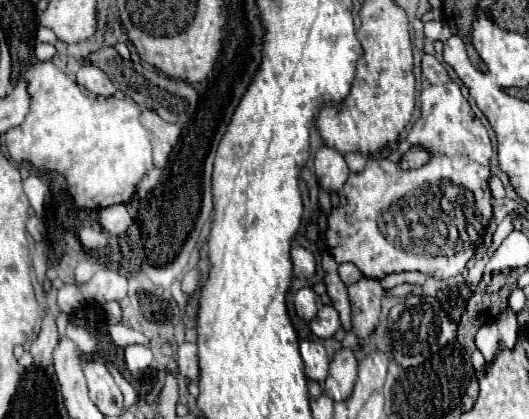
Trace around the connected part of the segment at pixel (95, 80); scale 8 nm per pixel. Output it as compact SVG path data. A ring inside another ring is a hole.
M83 65L77 73L77 83L81 87L85 87L87 91L101 95L101 97L111 97L115 95L115 87L113 83L107 79L107 75L103 75L103 71L99 71L93 65Z

